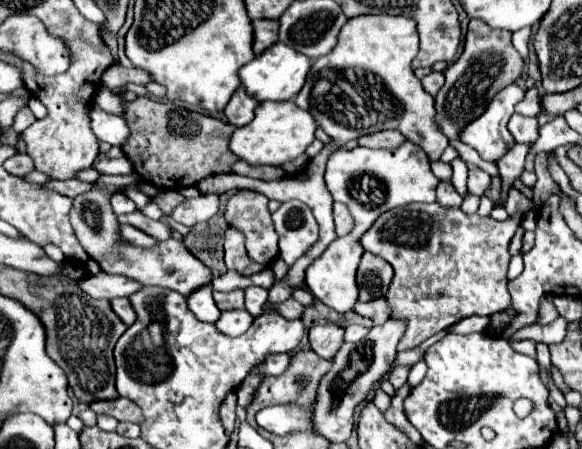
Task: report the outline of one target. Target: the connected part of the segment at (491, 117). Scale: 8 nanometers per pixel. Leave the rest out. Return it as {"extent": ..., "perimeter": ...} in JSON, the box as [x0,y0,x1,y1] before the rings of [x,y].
{"extent":[459,85,525,161],"perimeter":[[[509,85],[495,95],[487,105],[487,111],[467,123],[459,133],[459,141],[473,147],[481,159],[499,161],[509,147],[515,145],[511,133],[507,131],[507,121],[515,113],[515,105],[525,97],[525,89],[519,85]]]}

